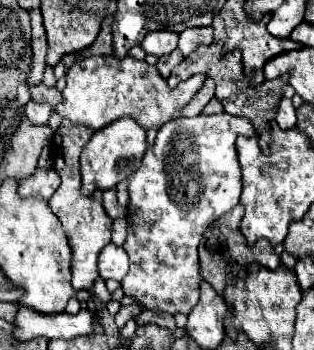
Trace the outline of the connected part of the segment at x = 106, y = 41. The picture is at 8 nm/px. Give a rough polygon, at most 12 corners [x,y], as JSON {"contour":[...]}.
{"contour":[[113,16],[101,22],[99,36],[83,56],[113,54]]}

